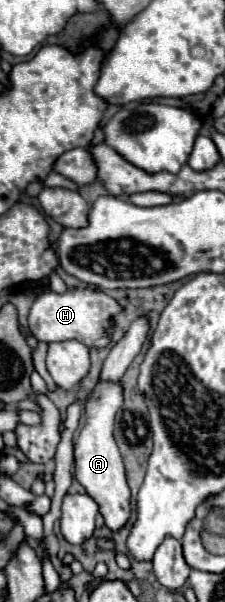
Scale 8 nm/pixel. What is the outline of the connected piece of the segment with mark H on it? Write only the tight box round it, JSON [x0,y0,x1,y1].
[28,287,122,349]

